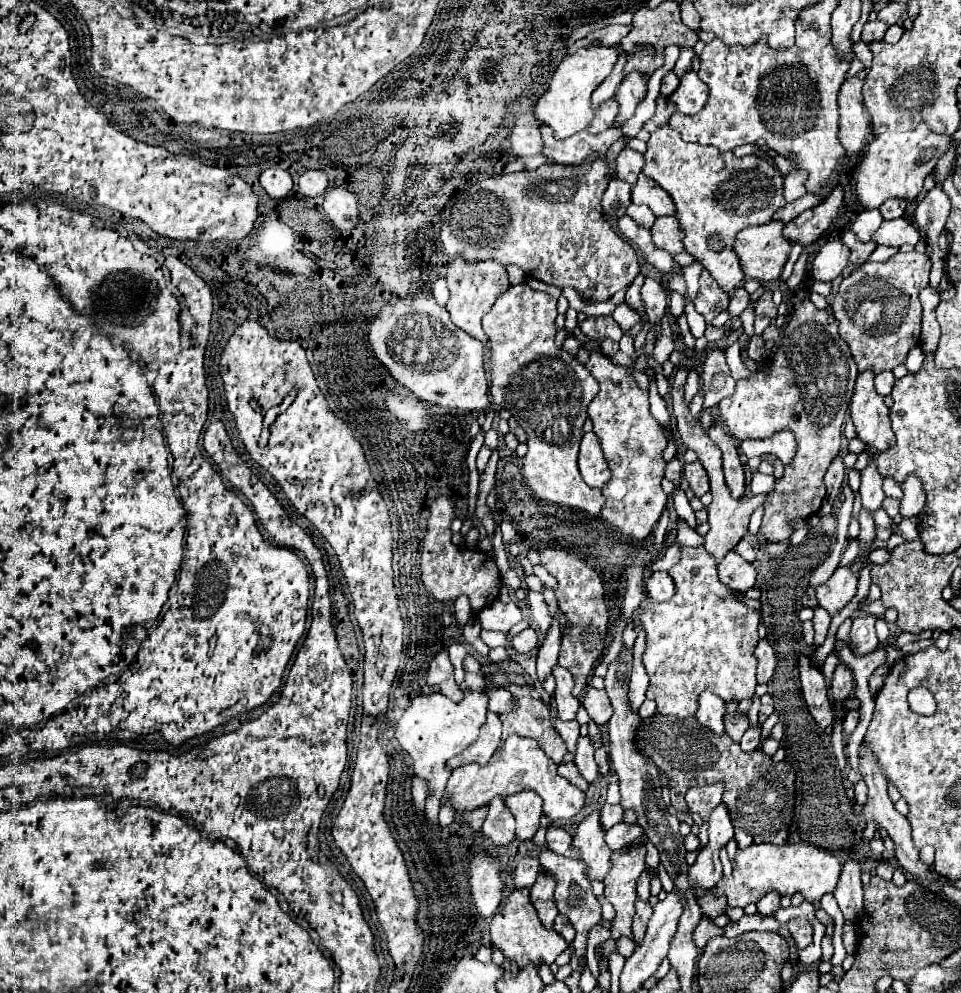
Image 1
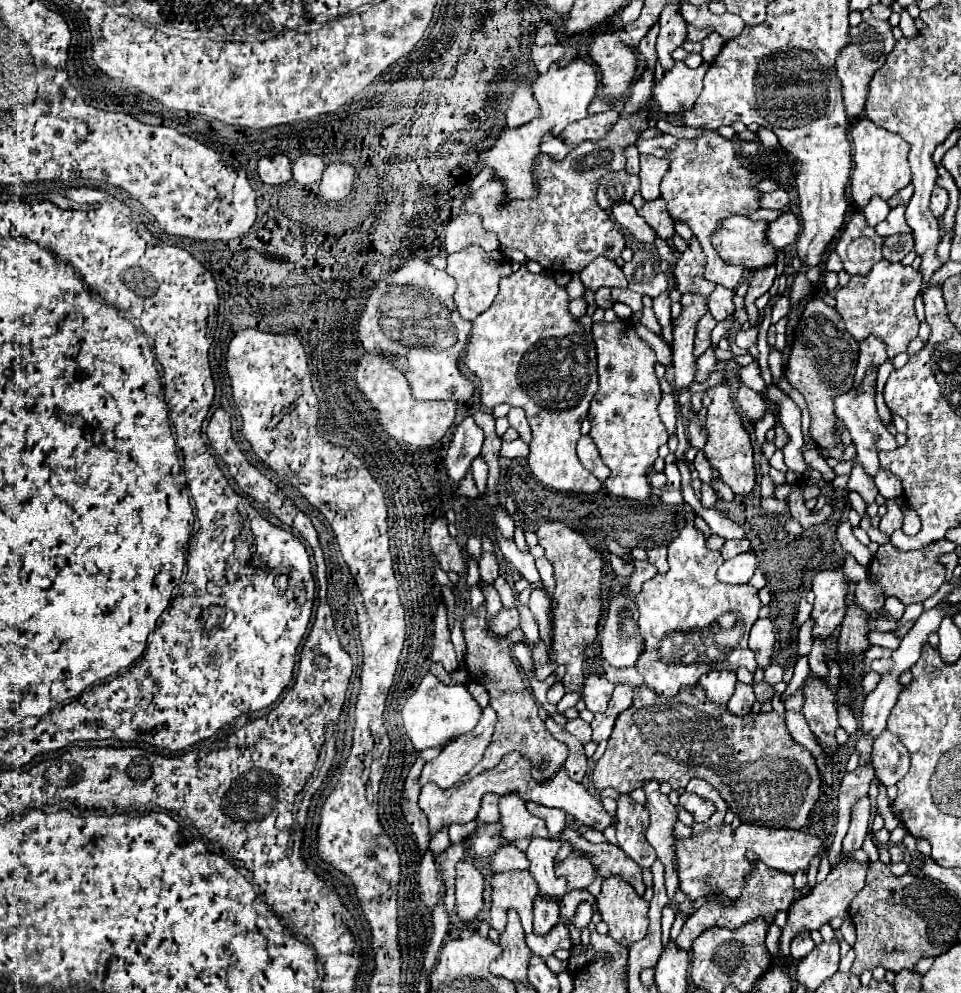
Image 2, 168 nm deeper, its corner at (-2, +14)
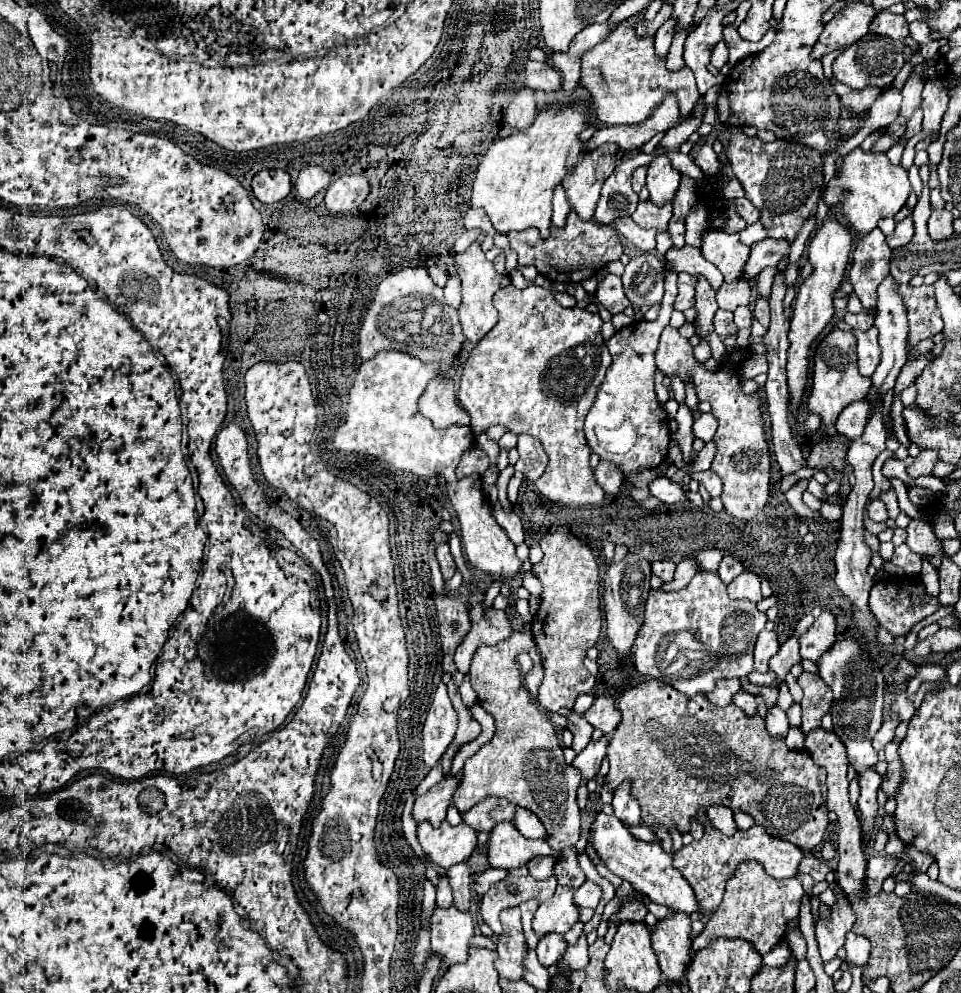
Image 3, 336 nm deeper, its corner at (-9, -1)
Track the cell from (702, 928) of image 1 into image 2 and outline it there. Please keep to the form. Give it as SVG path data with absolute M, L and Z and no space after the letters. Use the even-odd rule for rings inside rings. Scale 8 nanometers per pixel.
M747 852L747 858L753 862L753 868L751 868L751 872L749 872L749 876L747 876L747 880L745 880L745 888L743 888L741 896L735 898L731 906L727 906L727 904L723 904L723 902L717 898L717 894L709 894L709 896L707 896L707 902L705 902L697 912L693 912L693 914L689 916L689 920L685 922L681 934L677 936L675 942L679 944L679 948L683 948L683 950L689 952L693 940L695 940L701 932L705 932L705 930L709 930L709 928L713 928L713 926L721 926L721 928L735 930L735 928L739 928L739 926L743 926L743 924L747 924L749 920L755 920L755 918L763 918L767 924L771 924L777 910L789 910L789 906L795 902L793 876L787 874L787 872L781 872L781 870L775 870L775 868L765 866L765 864L759 862L759 860L755 858L755 854L751 854L751 852Z

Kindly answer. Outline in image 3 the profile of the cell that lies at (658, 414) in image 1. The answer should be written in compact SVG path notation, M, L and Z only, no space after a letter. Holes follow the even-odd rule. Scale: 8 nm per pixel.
M700 571L684 589L650 591L632 665L650 679L670 683L682 695L708 693L718 679L740 679L754 671L754 643L766 621L756 603L730 599L718 573Z

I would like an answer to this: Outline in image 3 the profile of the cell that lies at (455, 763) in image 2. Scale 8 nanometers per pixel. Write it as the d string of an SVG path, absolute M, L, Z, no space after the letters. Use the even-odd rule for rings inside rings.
M462 773L448 775L440 783L436 783L434 787L428 789L428 792L420 799L416 799L416 803L414 803L414 809L412 809L414 819L418 823L428 819L434 827L438 827L446 819L446 809L450 805L452 795L458 789L458 783L462 783Z

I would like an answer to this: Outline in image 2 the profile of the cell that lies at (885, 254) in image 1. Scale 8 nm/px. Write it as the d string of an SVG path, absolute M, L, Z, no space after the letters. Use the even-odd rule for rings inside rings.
M901 234L901 236L889 236L883 242L883 258L889 262L901 262L913 248L913 236Z

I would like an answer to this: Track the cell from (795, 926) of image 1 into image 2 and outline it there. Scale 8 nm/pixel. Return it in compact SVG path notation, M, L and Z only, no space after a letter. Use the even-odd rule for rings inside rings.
M801 932L801 936L797 936L793 942L791 942L791 960L793 962L799 962L803 960L811 950L813 950L813 940L809 936L809 932Z

